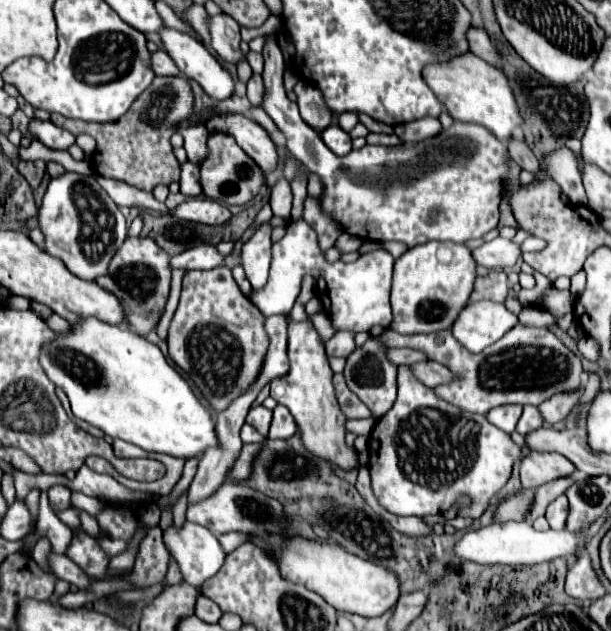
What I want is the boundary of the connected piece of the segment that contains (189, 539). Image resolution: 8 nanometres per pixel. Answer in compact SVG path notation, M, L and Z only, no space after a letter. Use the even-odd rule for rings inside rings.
M186 521L182 527L170 525L168 529L164 529L162 531L162 541L164 541L168 553L178 563L178 567L184 575L184 581L188 581L198 593L200 593L204 581L210 579L214 573L218 573L218 569L222 567L224 557L226 557L218 539L208 529L204 529L202 525L196 525L196 523L190 523L190 521Z

